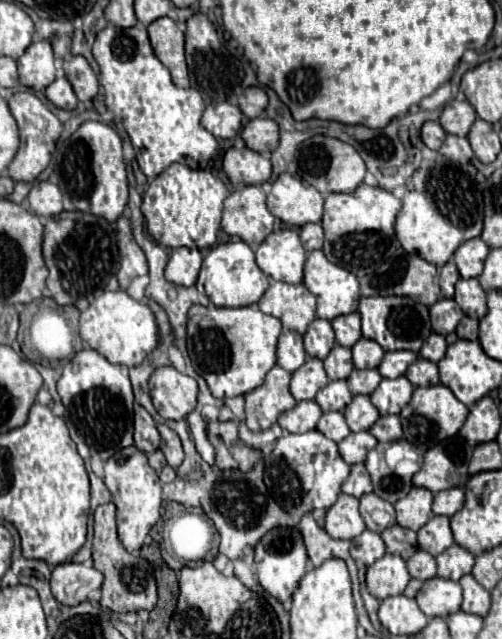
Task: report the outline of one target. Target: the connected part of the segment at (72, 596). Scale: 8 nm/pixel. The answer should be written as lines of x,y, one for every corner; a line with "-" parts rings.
64,562
52,570
52,594
60,604
76,606
83,601
99,602
104,576
86,564

